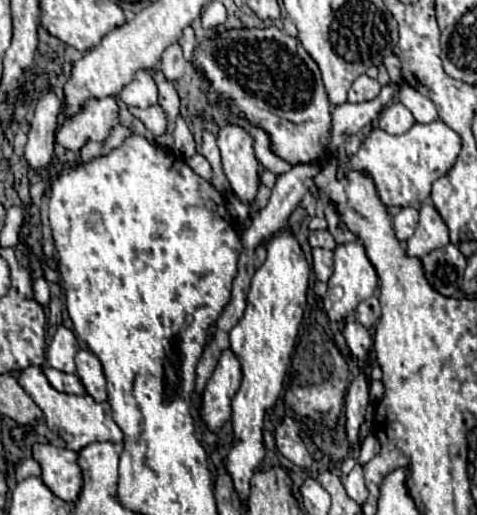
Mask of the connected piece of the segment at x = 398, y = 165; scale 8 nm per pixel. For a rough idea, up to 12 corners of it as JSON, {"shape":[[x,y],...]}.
{"shape":[[442,120],[374,128],[336,178],[364,172],[386,206],[420,208],[460,136]]}

